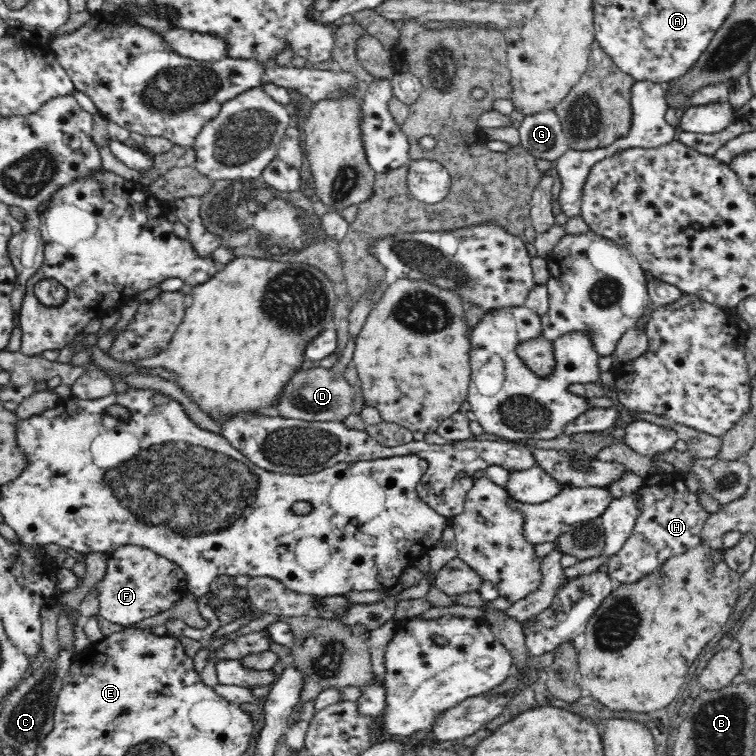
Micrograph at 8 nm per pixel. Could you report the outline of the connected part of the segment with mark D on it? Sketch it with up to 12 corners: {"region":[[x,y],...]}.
{"region":[[324,368],[298,370],[274,406],[282,418],[344,422],[352,386]]}

